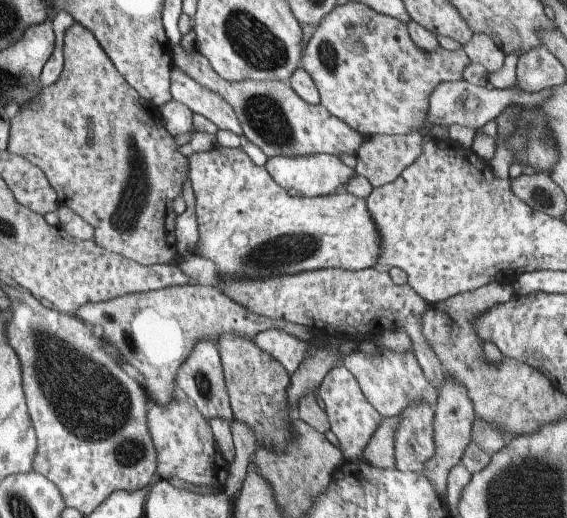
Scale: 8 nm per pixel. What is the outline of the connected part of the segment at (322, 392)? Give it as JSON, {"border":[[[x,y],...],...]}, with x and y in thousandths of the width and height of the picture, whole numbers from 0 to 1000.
{"border":[[[598,703],[584,708],[577,716],[577,724],[570,728],[570,736],[563,739],[557,763],[570,774],[570,786],[577,813],[580,815],[580,830],[591,840],[598,871],[608,890],[633,890],[638,871],[651,855],[658,832],[668,824],[668,813],[674,805],[661,793],[660,786],[640,766],[640,757],[633,751],[630,737],[608,707]]]}

